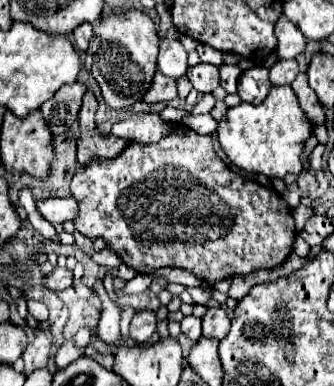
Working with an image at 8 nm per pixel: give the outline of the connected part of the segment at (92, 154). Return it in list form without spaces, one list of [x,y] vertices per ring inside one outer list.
[[[92,91],[84,95],[84,103],[80,109],[80,139],[78,139],[78,163],[80,167],[86,167],[88,161],[94,159],[110,159],[119,155],[128,139],[122,139],[113,135],[102,135],[96,131],[94,113],[98,108],[98,101]]]

